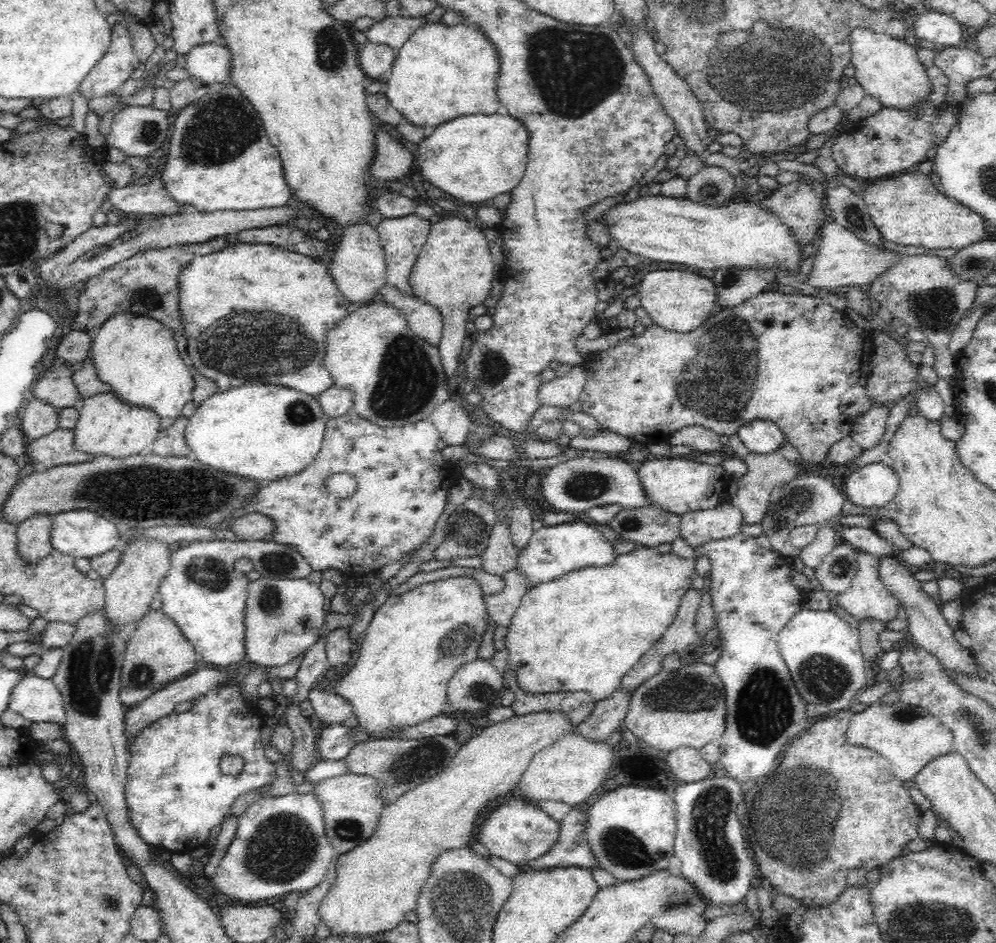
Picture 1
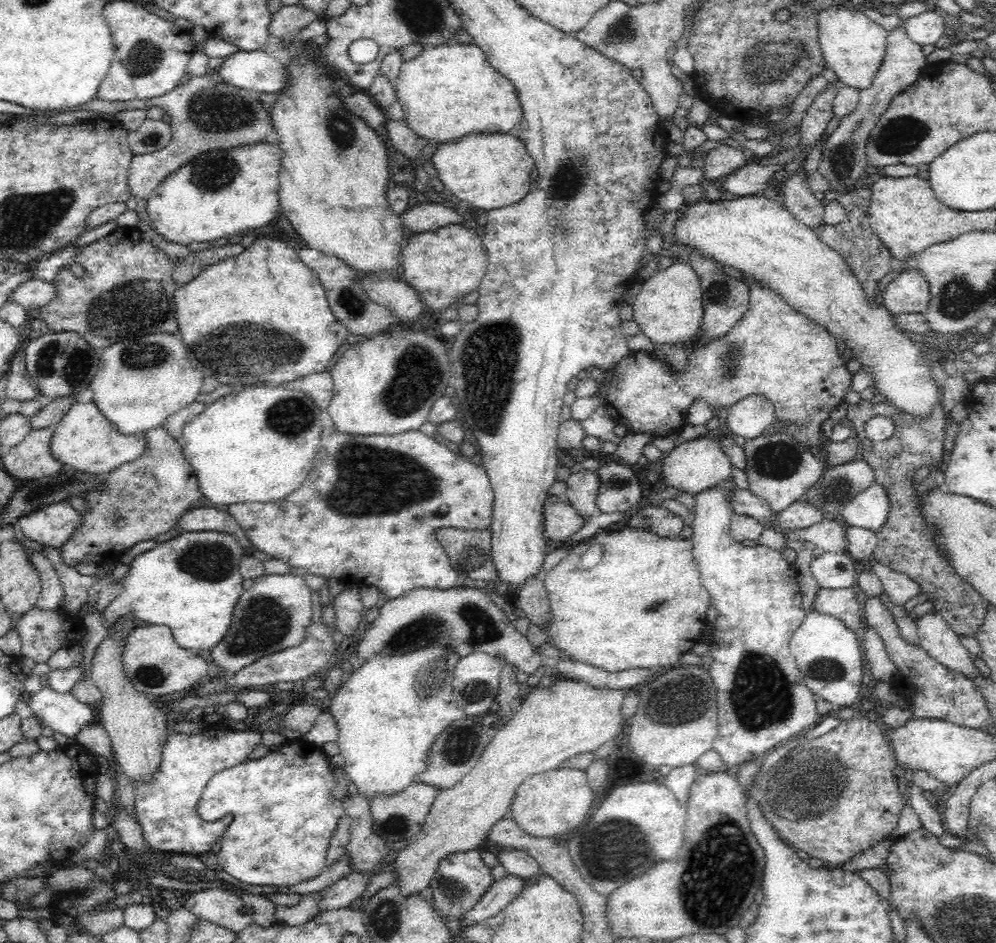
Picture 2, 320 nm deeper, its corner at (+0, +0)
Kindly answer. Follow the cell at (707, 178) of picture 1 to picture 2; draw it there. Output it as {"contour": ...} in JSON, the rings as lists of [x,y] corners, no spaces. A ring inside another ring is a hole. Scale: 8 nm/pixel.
{"contour":[[[720,142],[716,148],[706,154],[704,178],[709,180],[726,178],[728,174],[732,174],[746,163],[744,151]]]}

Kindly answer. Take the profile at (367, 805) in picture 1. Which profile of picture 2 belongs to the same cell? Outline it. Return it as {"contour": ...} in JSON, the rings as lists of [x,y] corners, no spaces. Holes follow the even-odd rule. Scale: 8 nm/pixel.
{"contour":[[[414,783],[406,790],[395,794],[392,798],[373,798],[370,804],[371,818],[373,818],[373,830],[377,836],[381,836],[389,842],[396,842],[397,839],[410,838],[423,826],[423,822],[430,812],[435,798],[438,798],[442,789],[431,784]]]}

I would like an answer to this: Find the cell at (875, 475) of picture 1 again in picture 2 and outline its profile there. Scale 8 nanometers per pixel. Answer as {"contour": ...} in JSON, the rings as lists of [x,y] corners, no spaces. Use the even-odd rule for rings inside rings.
{"contour":[[[874,482],[840,508],[839,514],[845,527],[860,527],[875,532],[886,521],[889,510],[886,491]]]}

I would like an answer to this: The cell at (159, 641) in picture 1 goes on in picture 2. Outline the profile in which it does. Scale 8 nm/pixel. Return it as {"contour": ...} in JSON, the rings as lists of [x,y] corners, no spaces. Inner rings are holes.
{"contour":[[[147,625],[130,632],[122,646],[121,657],[126,679],[147,698],[192,689],[210,671],[206,660],[198,659],[189,649],[178,646],[166,625]]]}

